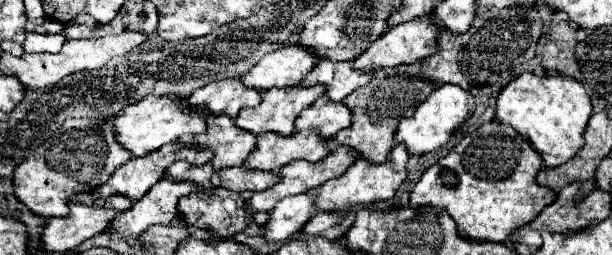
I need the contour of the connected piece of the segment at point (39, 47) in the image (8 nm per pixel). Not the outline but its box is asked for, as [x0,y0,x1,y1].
[23,33,65,53]

